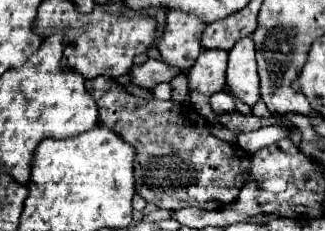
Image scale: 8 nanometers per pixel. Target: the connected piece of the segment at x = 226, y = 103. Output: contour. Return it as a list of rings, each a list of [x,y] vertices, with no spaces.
[[[220,91],[220,93],[214,93],[214,95],[210,97],[210,105],[212,105],[212,111],[214,111],[216,115],[222,115],[222,113],[232,113],[232,111],[236,111],[234,99],[232,99],[228,93],[224,93],[224,91]]]

